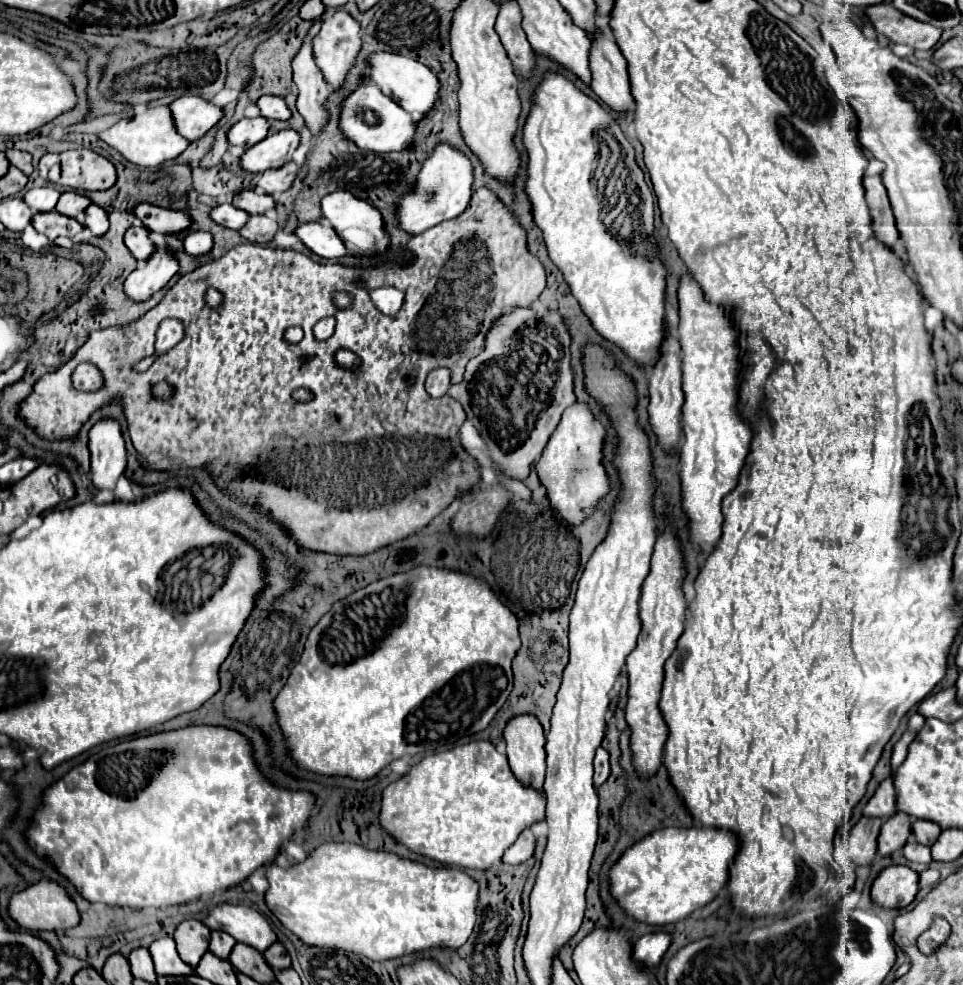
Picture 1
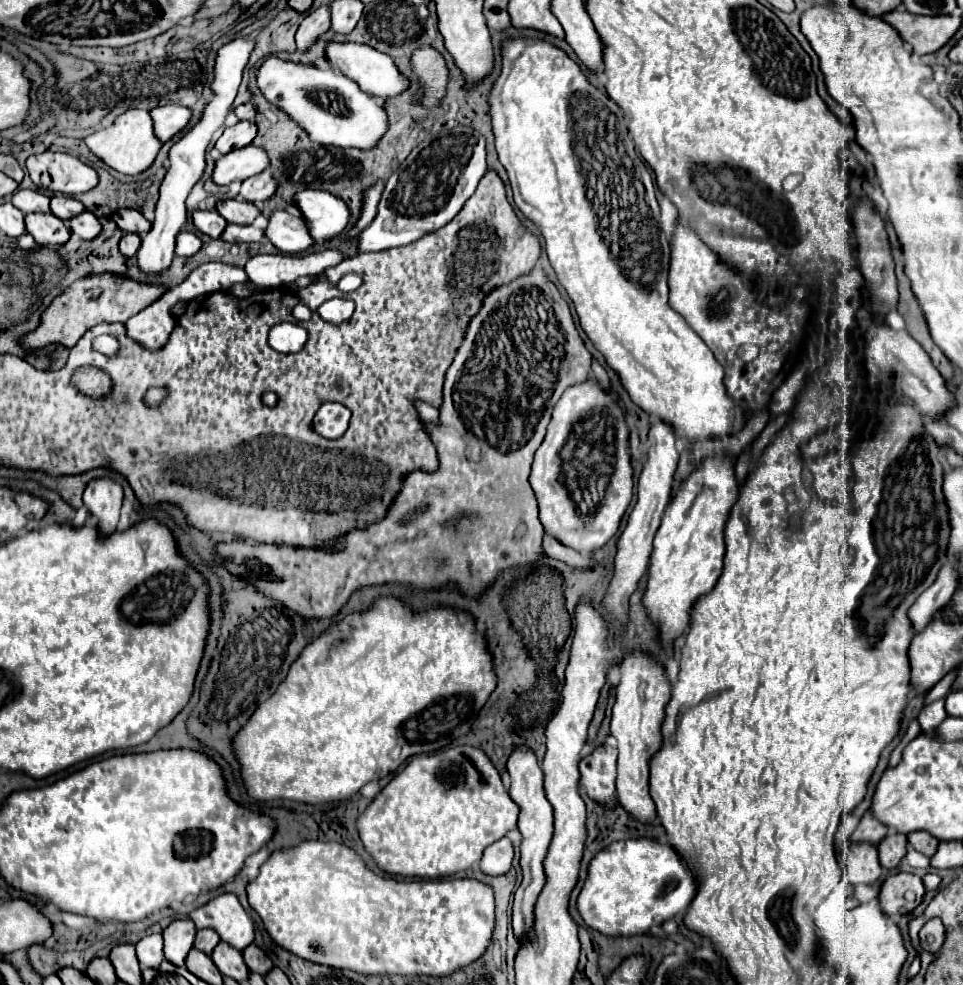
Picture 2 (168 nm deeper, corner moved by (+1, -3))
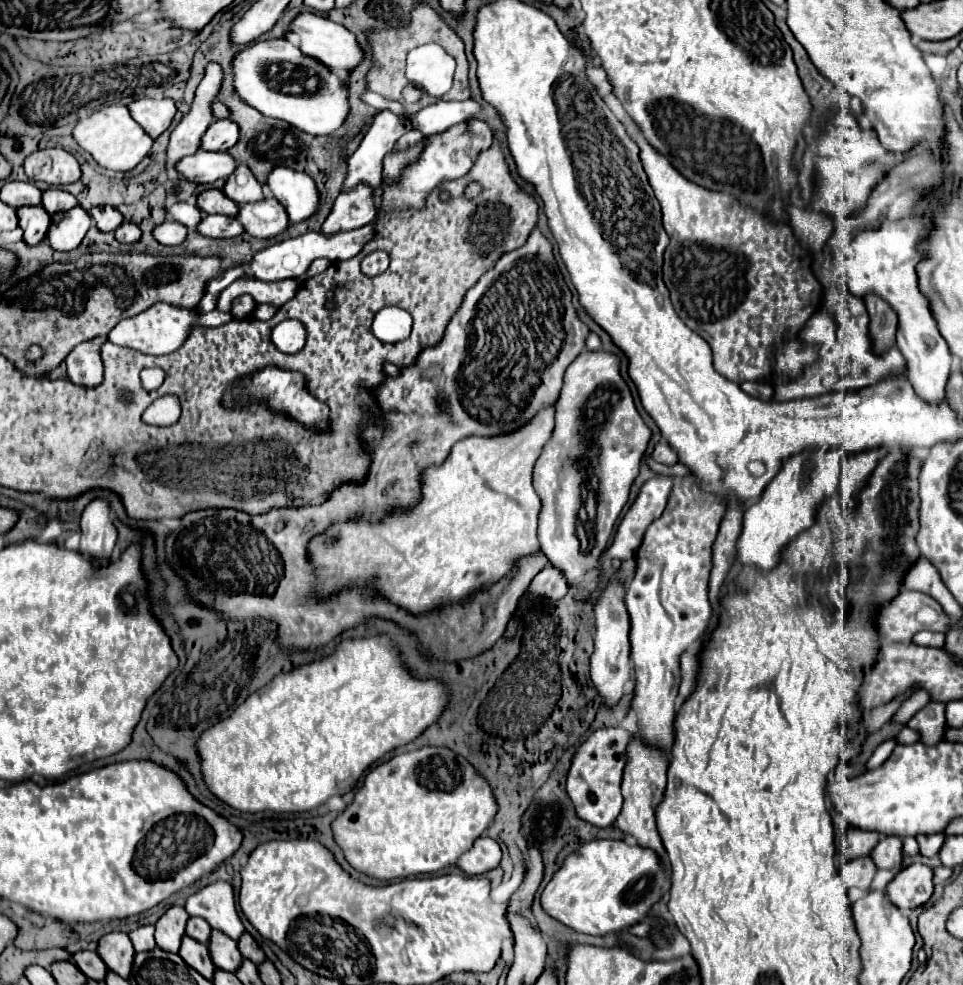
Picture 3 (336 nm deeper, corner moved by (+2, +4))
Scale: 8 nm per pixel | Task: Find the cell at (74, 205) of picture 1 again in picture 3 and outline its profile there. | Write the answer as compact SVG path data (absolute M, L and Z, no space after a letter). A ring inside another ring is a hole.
M50 188L50 190L42 192L42 208L48 214L56 214L56 212L62 212L62 210L70 210L76 204L78 202L76 202L76 198L70 192L64 192L64 190L58 190L58 188Z

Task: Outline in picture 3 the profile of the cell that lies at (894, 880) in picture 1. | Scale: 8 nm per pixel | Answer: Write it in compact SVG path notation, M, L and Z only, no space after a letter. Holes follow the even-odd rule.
M910 864L902 868L886 886L886 894L900 910L914 910L930 900L934 892L932 870L924 864Z

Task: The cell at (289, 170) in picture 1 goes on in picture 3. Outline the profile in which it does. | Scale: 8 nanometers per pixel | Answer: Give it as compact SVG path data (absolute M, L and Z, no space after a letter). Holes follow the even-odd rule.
M238 164L234 174L230 174L230 178L226 178L222 192L236 204L256 202L256 200L264 198L260 182L254 178L254 174L244 164Z

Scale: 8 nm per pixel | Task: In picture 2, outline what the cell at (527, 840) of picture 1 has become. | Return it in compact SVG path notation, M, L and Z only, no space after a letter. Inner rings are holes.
M503 837L485 849L479 869L487 875L505 875L513 865L513 857L515 857L515 851L513 851L511 839Z

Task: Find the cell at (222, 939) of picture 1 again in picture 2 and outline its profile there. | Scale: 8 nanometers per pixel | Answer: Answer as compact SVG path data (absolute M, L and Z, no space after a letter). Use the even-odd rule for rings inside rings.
M201 929L201 931L197 933L195 947L197 947L199 951L203 951L205 955L211 955L213 949L215 949L215 945L217 945L219 941L221 941L221 939L219 939L219 935L217 935L215 931L211 931L211 929Z

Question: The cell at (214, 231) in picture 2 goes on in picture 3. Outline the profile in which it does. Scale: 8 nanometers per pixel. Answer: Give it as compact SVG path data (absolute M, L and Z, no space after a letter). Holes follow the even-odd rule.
M188 202L168 204L168 206L166 206L166 214L168 214L172 220L184 224L184 226L190 228L190 230L202 220L202 212L200 212L196 206L188 204Z

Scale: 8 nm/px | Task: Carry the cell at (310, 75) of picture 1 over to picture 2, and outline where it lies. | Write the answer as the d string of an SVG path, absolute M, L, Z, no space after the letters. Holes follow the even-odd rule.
M327 7L311 9L295 33L297 49L303 53L309 51L327 29L329 29L329 9Z

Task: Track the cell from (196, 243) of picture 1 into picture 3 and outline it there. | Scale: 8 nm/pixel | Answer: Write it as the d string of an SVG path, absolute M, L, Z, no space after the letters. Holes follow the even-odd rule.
M166 218L162 224L154 226L152 234L164 246L178 246L178 244L184 242L184 238L188 234L188 228L178 224L178 222L174 222L174 220L170 220L170 218Z

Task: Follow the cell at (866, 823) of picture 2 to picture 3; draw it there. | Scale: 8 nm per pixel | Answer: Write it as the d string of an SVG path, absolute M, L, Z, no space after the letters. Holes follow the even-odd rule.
M848 828L846 838L842 842L842 856L844 860L854 860L854 858L864 858L872 852L872 848L878 844L880 834L878 832L868 832L860 828Z

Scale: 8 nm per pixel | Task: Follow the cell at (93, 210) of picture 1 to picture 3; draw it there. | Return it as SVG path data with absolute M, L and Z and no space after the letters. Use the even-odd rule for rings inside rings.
M76 206L68 212L60 212L52 216L46 242L50 244L50 248L58 252L70 252L80 246L90 226L92 226L90 214L84 208Z

